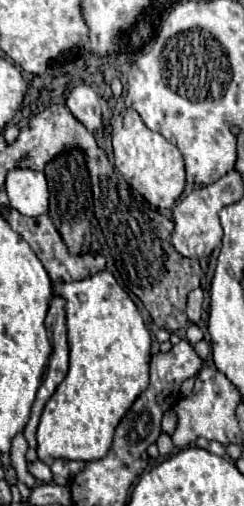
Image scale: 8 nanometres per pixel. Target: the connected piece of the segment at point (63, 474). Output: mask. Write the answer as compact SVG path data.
M56 459L52 465L52 475L56 485L68 485L78 471L82 471L82 461L68 461L68 459Z

